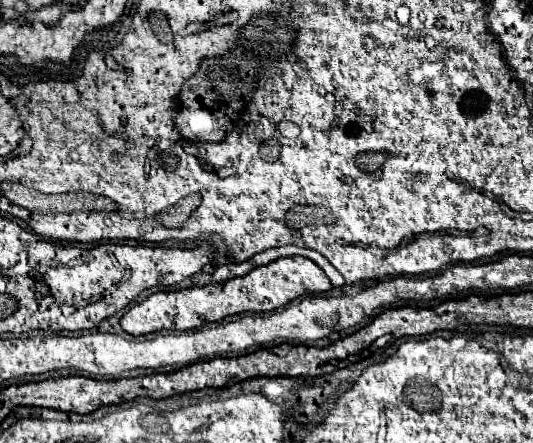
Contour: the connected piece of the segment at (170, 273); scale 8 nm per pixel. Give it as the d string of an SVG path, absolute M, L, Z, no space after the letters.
M46 241L46 250L50 250L50 258L54 258L54 272L56 272L56 274L48 272L44 277L49 286L49 294L57 303L68 305L50 306L52 324L50 328L42 328L50 332L90 330L98 326L104 318L126 308L142 290L148 290L152 286L178 284L184 278L198 272L206 262L214 258L214 248L208 244L202 244L194 250L180 250L180 248L148 248L148 246L118 246L118 244L86 248Z

